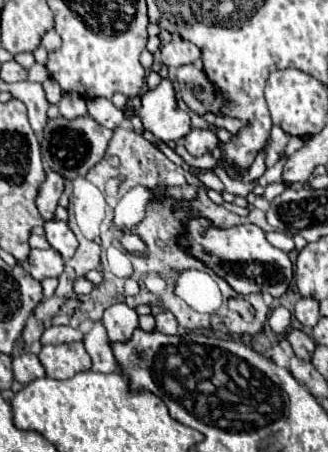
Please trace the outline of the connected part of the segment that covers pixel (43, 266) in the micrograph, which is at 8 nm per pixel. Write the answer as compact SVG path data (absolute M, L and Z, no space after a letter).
M53 248L49 250L31 250L29 254L29 274L35 280L43 280L49 276L59 276L63 272L63 260L61 254Z

